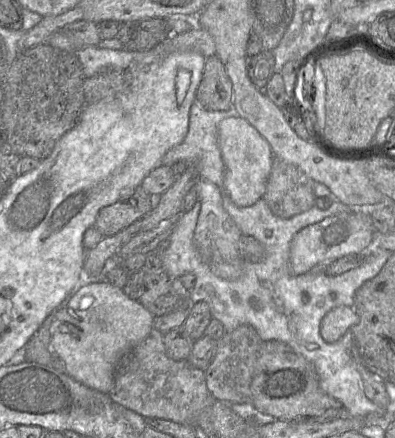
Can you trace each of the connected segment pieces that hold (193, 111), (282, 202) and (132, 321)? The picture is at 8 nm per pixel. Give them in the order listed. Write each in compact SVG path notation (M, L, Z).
M196 99L191 105L189 114L189 128L184 141L169 150L162 159L162 164L172 166L177 161L184 161L188 165L194 165L199 173L199 179L212 182L223 188L224 163L218 143L218 125L229 117L239 116L233 105L227 111L211 111L202 106Z
M274 157L263 198L275 216L288 219L315 205L314 183L299 167Z
M83 281L79 289L55 311L50 327L50 348L65 366L65 373L81 384L109 394L113 389L116 370L123 357L148 337L154 316L138 301L125 295L123 289L108 281Z

